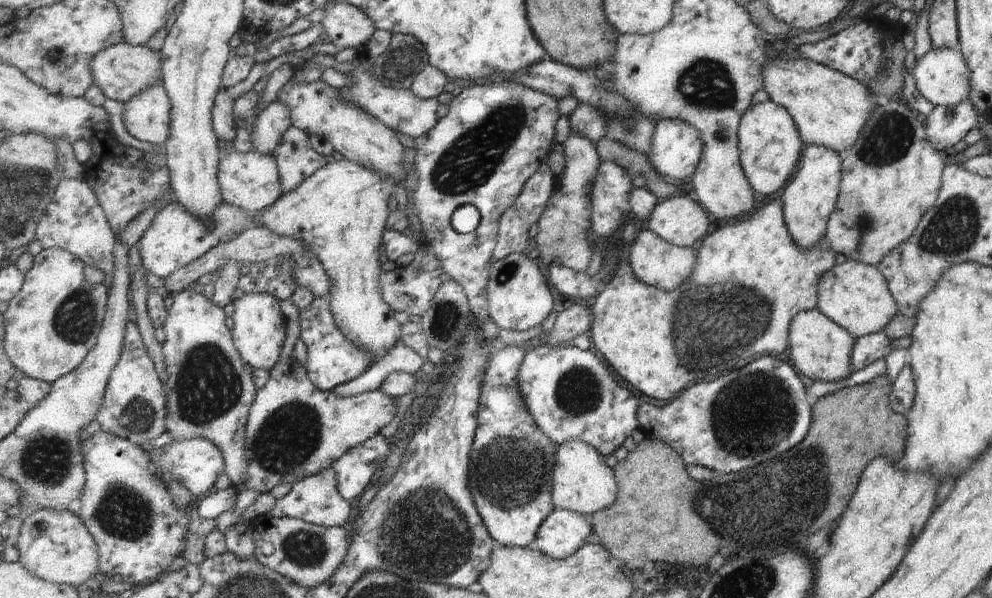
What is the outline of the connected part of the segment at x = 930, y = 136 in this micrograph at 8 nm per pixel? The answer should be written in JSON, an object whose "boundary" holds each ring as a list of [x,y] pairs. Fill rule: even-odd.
{"boundary":[[[963,100],[953,106],[934,106],[933,110],[921,119],[927,142],[935,152],[944,155],[951,151],[953,144],[963,140],[968,130],[976,128],[976,118],[973,104]]]}

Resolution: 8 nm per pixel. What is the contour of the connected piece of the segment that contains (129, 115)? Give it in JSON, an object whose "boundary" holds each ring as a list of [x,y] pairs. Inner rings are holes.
{"boundary":[[[153,84],[153,88],[141,92],[141,96],[135,96],[124,105],[124,126],[130,135],[149,144],[167,144],[169,136],[172,135],[173,104],[172,97],[165,90],[164,84]]]}

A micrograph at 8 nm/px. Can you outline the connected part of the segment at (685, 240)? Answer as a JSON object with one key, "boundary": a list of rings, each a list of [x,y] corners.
{"boundary":[[[689,195],[675,196],[659,203],[648,228],[671,244],[690,247],[705,234],[707,216],[689,200]]]}

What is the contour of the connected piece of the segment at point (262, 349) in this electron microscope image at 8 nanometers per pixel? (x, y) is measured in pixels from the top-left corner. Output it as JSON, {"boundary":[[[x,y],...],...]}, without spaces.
{"boundary":[[[270,292],[245,293],[233,302],[233,338],[245,364],[252,366],[255,371],[275,368],[284,352],[288,328],[284,312],[281,310],[281,302],[282,300]]]}

